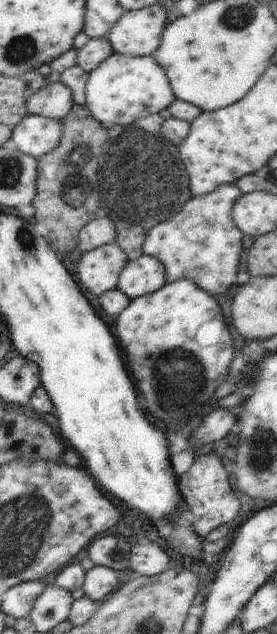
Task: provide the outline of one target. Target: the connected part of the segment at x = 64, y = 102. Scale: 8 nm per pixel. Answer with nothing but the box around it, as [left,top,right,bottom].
[27,80,74,120]

